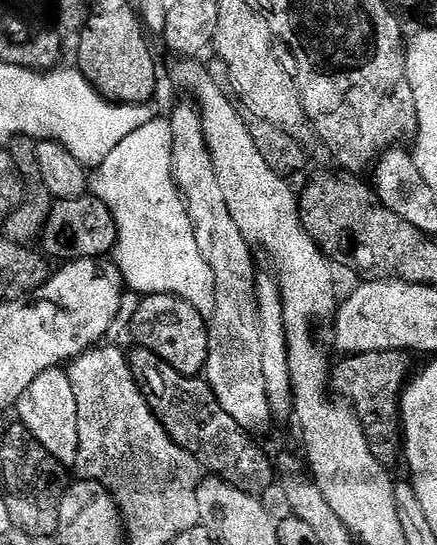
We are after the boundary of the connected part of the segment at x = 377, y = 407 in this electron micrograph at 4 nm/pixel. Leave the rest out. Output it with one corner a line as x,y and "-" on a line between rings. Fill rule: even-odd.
401,351
361,353
340,358
340,363
329,371
330,390
336,396
344,395
339,397
346,400
363,426
373,457
388,469
394,468
394,463
401,459
401,396
409,382
407,359

